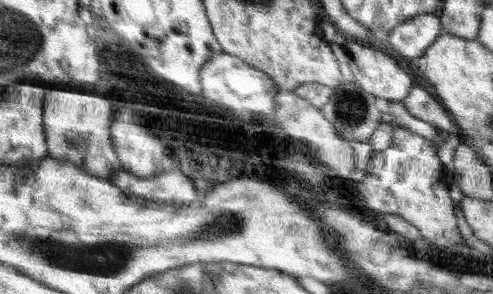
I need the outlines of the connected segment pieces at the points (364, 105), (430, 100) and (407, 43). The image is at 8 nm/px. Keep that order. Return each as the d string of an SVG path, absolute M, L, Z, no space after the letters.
M342 81L333 89L329 102L321 112L331 126L336 128L336 134L344 140L368 141L376 127L382 123L383 107L377 97L364 91L357 83Z
M414 86L401 102L414 118L434 124L446 131L454 130L452 119L446 113L446 108L440 105L435 95L428 93L424 88Z
M439 13L413 17L388 32L390 44L408 59L420 58L440 36L440 24Z

